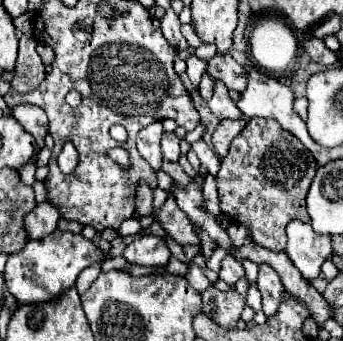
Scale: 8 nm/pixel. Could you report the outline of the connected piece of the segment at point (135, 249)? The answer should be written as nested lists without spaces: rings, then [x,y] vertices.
[[[145,235],[145,237],[137,237],[137,239],[129,241],[123,251],[123,257],[133,265],[145,265],[145,267],[159,265],[159,267],[163,267],[163,265],[167,265],[171,251],[167,249],[167,245],[161,237]]]

